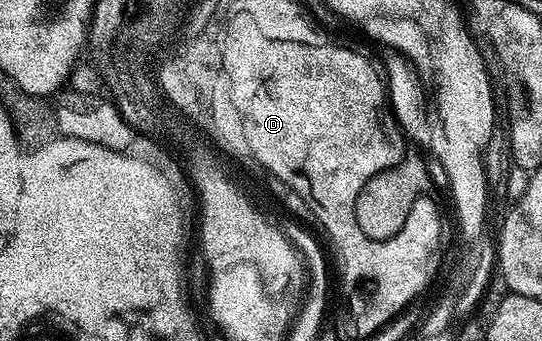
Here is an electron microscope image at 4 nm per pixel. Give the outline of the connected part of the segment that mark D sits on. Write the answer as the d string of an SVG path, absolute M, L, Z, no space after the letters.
M242 16L239 20L233 20L230 23L230 37L226 40L226 69L228 70L228 82L234 83L234 100L236 102L236 110L244 118L244 130L250 135L250 145L255 154L261 161L282 176L282 180L290 180L293 188L298 188L301 196L306 196L306 200L310 204L314 204L314 213L324 221L324 227L330 228L332 234L333 251L338 251L338 256L342 259L342 264L346 267L347 281L363 280L370 288L374 288L378 292L381 300L386 300L387 306L394 305L395 302L407 303L408 296L418 296L422 292L422 287L430 280L430 255L438 248L438 239L442 236L444 228L443 217L440 216L434 220L435 205L419 202L415 205L414 210L407 216L403 228L398 234L386 241L369 240L360 232L360 228L354 221L354 207L356 206L357 195L365 183L368 182L376 174L381 171L388 170L389 167L396 166L403 157L404 133L398 127L397 120L393 115L386 114L386 117L378 116L388 104L388 88L384 83L383 77L376 69L370 65L370 60L366 56L361 56L358 52L353 52L350 48L342 48L334 43L330 48L298 48L298 44L277 44L275 40L265 40L258 28L254 28L254 20L250 20L250 16Z

